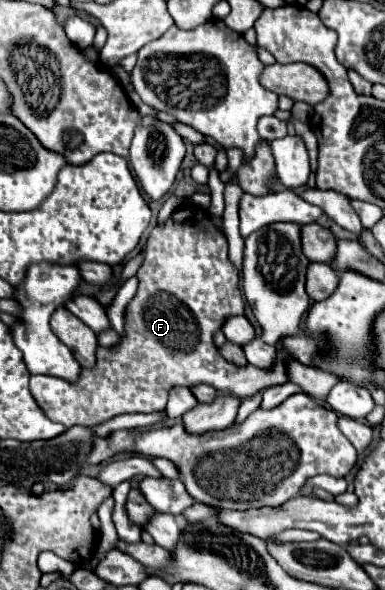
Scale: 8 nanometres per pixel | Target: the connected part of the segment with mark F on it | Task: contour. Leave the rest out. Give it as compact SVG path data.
M197 205L181 207L163 225L157 225L151 231L145 247L147 247L145 261L137 271L139 289L125 311L125 339L121 339L121 343L115 349L99 347L97 369L81 371L81 379L77 385L69 385L67 381L61 381L57 377L31 375L29 391L51 421L61 423L65 427L99 425L121 413L163 411L163 407L167 405L169 391L177 385L195 387L207 383L217 391L245 399L261 389L289 381L285 369L286 356L277 346L275 365L265 371L251 365L237 367L227 363L213 343L213 333L223 329L225 319L244 314L245 299L243 293L239 291L241 289L239 273L237 269L233 269L233 265L229 265L227 259L227 239L221 237L217 229L213 229L209 213L205 209L201 207L197 209Z

